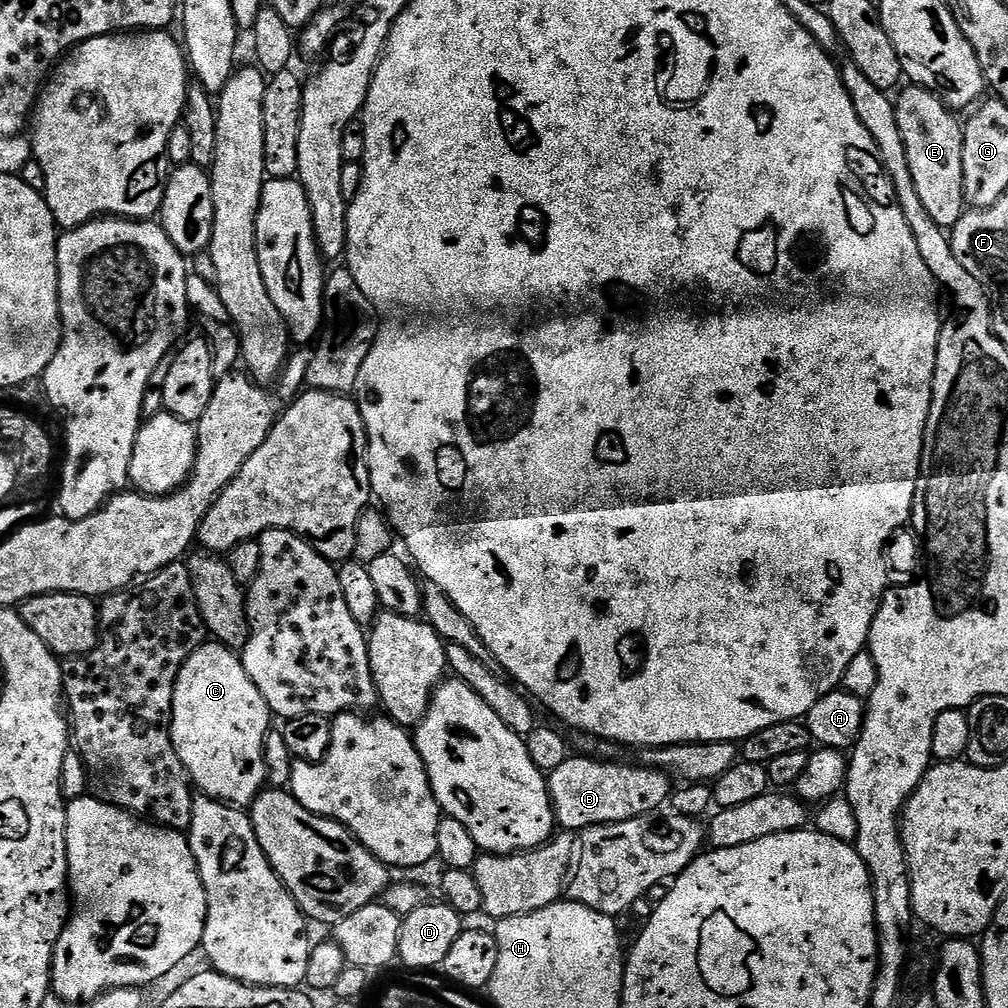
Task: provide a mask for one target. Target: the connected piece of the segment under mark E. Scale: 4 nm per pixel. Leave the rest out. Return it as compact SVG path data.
M908 86L899 97L895 97L896 121L898 130L902 130L902 142L906 142L906 162L910 162L910 174L914 177L914 187L918 189L918 198L922 206L938 226L951 230L965 214L966 205L963 196L962 146L963 132L961 121L956 121L953 109L947 108L930 90Z

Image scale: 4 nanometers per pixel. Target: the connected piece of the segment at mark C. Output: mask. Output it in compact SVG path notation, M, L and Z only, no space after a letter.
M205 642L186 658L174 686L172 741L178 758L182 758L182 766L186 766L188 777L203 795L213 796L223 804L248 806L265 791L264 780L269 779L266 745L270 740L268 727L272 723L274 717L266 706L266 698L262 698L258 686L250 682L243 659L233 649L225 644Z

